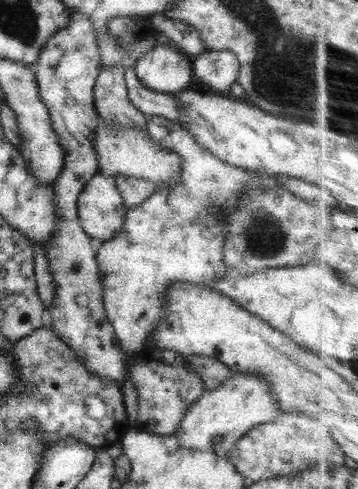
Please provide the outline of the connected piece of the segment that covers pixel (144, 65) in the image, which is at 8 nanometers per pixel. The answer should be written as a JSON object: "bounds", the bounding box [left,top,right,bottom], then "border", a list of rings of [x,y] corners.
{"bounds":[134,44,193,95],"border":[[[159,44],[139,56],[134,71],[148,90],[175,95],[189,86],[193,77],[192,66],[192,58],[183,51],[175,52],[173,48]]]}

